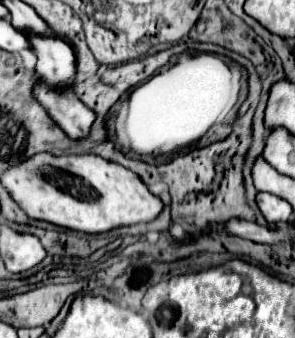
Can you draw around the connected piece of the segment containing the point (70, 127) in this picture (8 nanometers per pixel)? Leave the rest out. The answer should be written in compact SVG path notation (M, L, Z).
M39 83L35 87L35 97L71 139L85 139L91 135L95 113L85 107L73 91L69 91L69 95L53 95L49 87Z

